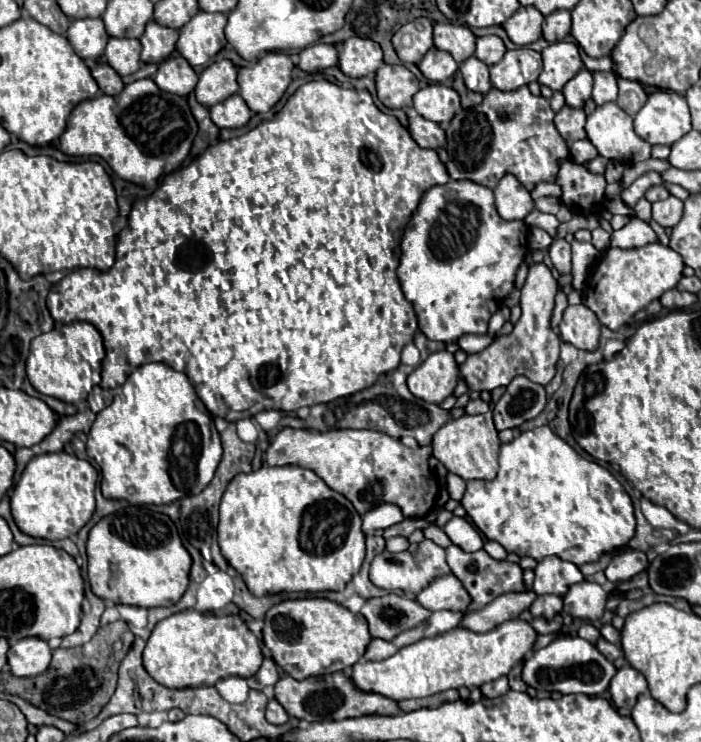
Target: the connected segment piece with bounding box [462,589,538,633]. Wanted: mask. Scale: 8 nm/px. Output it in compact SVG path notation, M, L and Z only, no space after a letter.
M532 589L500 595L498 599L488 603L484 609L468 613L462 621L462 625L466 625L468 629L472 629L476 633L486 633L504 621L518 619L520 613L526 611L534 603L536 597L538 595Z

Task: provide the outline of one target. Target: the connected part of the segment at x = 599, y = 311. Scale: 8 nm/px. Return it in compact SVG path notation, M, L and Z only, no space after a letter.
M650 243L638 249L610 247L600 255L596 271L584 287L584 303L596 313L602 325L616 331L636 311L644 309L650 301L660 299L662 293L674 289L682 277L682 269L682 257L660 243Z

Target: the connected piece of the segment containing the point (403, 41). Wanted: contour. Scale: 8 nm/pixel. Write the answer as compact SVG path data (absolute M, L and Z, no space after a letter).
M420 17L396 31L392 36L392 44L399 59L404 63L420 63L424 53L434 45L432 29L434 21Z

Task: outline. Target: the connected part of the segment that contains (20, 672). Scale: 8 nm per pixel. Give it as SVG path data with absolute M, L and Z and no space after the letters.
M20 639L8 651L8 665L16 677L34 677L46 671L52 659L52 647L44 639Z

